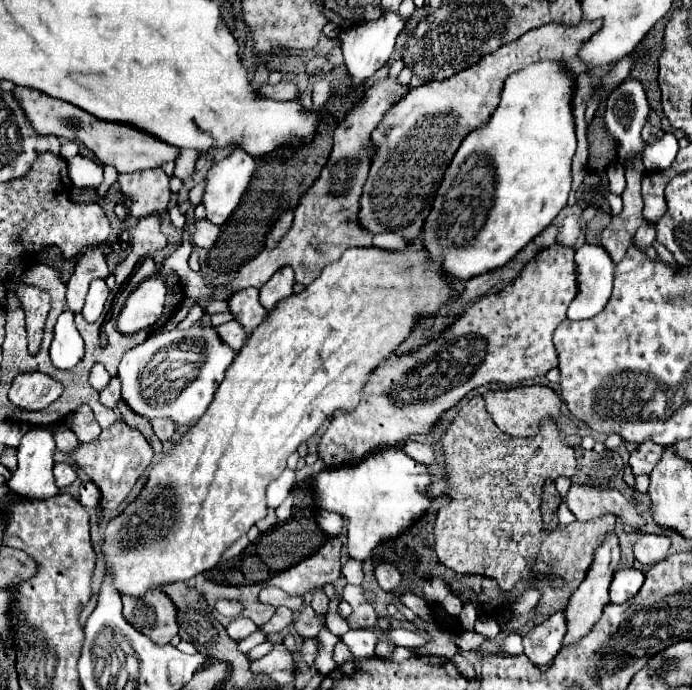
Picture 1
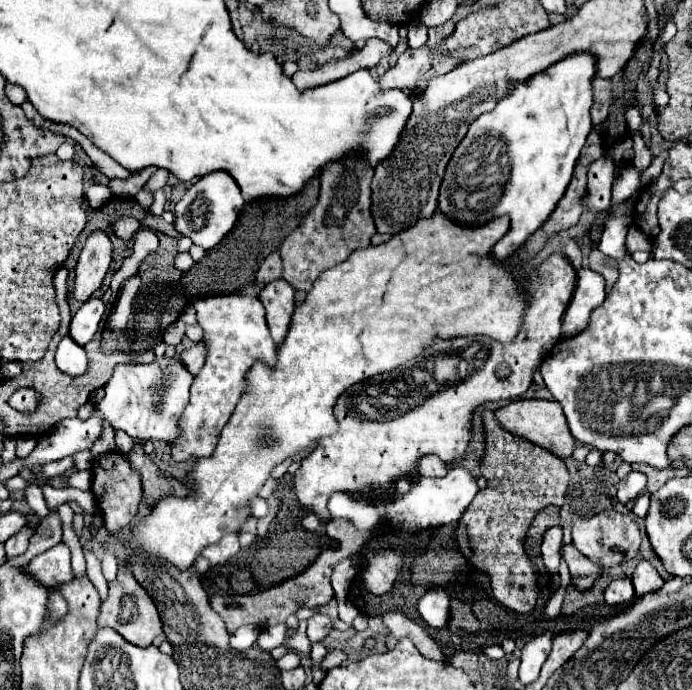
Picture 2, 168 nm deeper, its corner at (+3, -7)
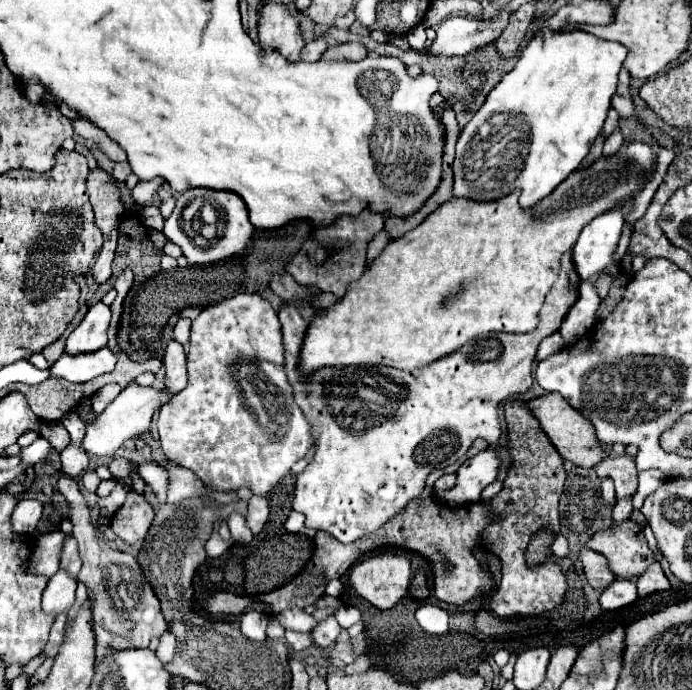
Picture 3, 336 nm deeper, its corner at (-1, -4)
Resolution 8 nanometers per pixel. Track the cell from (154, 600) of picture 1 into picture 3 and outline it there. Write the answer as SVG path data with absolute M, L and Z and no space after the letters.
M62 475L58 481L60 493L70 503L70 521L74 525L74 539L78 541L82 569L78 579L88 587L88 595L94 599L94 633L96 633L96 659L104 655L106 647L128 649L128 647L148 647L152 637L160 637L168 631L168 625L160 611L160 601L156 599L150 583L146 581L140 565L128 553L114 551L98 535L90 523L90 511L86 499L80 493L76 479Z

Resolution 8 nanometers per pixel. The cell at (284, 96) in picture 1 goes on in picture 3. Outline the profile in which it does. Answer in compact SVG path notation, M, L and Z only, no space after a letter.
M362 43L334 45L322 53L322 61L362 61L366 57L366 47Z

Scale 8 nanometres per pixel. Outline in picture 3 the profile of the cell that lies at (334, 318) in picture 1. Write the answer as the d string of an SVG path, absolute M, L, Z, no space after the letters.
M630 143L614 157L600 157L592 167L574 171L562 187L532 209L518 205L520 191L488 203L470 199L450 199L442 203L416 229L392 239L384 251L364 267L362 277L348 285L344 297L332 307L314 313L300 349L300 379L306 381L308 375L314 375L314 371L322 367L388 365L396 369L418 369L454 353L480 333L534 331L544 297L558 277L562 253L574 247L586 223L602 211L614 209L618 199L632 195L642 179L654 171L654 163L656 155L646 143Z

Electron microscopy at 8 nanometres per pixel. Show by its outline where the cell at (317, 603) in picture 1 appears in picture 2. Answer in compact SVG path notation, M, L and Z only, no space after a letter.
M322 612L314 614L308 620L308 638L310 638L310 642L318 642L318 640L326 638L330 630L332 630L332 620Z

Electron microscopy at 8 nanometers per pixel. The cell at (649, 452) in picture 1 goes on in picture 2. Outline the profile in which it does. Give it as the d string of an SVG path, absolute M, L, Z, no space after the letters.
M630 472L626 480L618 484L618 502L628 504L630 500L638 498L646 488L646 476L640 472Z

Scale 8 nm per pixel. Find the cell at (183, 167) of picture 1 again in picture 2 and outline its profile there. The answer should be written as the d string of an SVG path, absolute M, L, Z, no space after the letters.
M156 170L156 172L150 176L150 180L146 182L144 188L148 188L148 190L154 194L158 188L164 188L166 180L168 180L168 174L166 174L164 170Z

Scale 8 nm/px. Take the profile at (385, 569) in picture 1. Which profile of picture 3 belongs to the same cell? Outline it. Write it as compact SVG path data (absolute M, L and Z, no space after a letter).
M376 551L364 561L356 563L350 571L350 583L356 589L356 593L380 609L394 607L406 595L410 577L412 577L411 562L404 551Z

